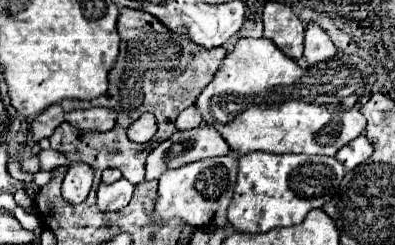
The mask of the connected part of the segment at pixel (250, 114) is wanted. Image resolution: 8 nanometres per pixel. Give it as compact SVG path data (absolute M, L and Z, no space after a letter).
M240 38L232 52L222 60L214 80L198 96L196 108L202 112L204 124L214 126L238 156L256 150L272 154L336 156L342 146L364 132L366 118L358 110L368 102L372 86L374 70L362 58L344 58L338 54L332 62L322 62L310 70L302 70L294 58L282 54L282 50L268 38Z

